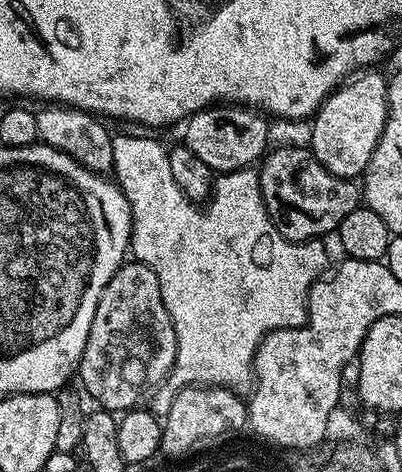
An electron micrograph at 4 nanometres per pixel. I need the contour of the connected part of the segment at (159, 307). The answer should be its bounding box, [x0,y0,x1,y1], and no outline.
[79,261,177,413]

